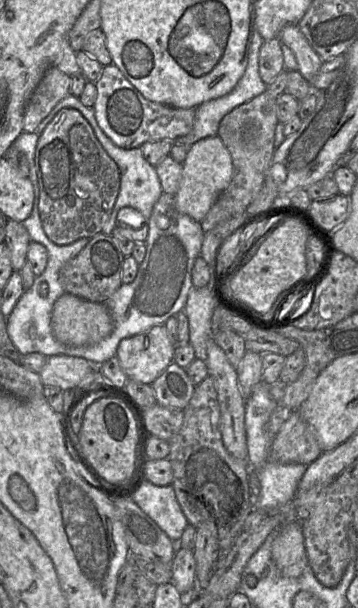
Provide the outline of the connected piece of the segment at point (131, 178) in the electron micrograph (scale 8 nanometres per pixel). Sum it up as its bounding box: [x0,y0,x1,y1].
[35,93,163,235]

